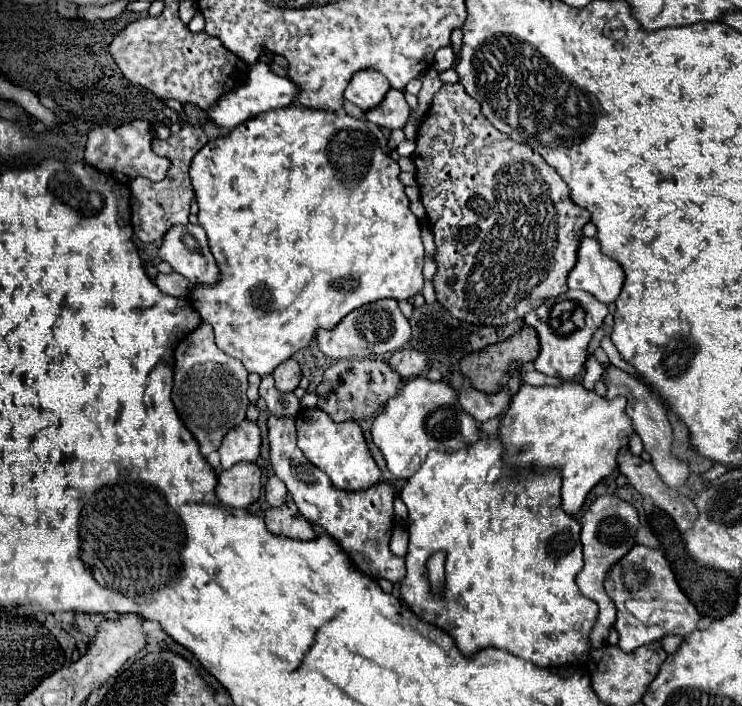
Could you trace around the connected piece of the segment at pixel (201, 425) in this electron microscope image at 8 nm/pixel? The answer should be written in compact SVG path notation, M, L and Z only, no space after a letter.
M200 324L192 334L188 334L176 346L174 358L176 358L176 368L174 368L172 402L186 428L198 440L202 456L208 456L210 452L220 448L226 432L246 418L248 372L242 366L242 362L224 354L216 346L210 324Z

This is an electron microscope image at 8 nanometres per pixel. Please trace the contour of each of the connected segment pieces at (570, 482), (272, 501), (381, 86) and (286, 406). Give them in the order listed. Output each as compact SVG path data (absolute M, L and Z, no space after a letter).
M564 380L564 382L560 382L558 386L530 386L530 384L524 384L524 386L520 386L520 390L516 392L516 396L512 398L512 404L510 404L510 408L508 408L508 412L506 412L504 420L502 420L502 426L500 426L500 438L502 438L502 442L504 442L504 446L506 446L506 462L508 462L508 464L522 466L522 468L536 468L536 470L560 466L560 468L562 468L562 480L564 480L564 482L562 482L562 508L564 508L568 514L576 514L576 512L582 508L582 504L584 504L586 496L590 494L590 490L592 490L600 480L604 480L604 478L608 478L608 476L614 474L614 470L618 468L618 452L620 452L622 448L628 448L628 442L630 442L630 436L634 434L634 428L632 428L632 422L630 422L630 418L626 416L624 408L626 408L626 400L614 400L614 402L610 402L608 398L598 396L594 390L586 390L584 384L574 382L574 380Z
M270 476L266 480L266 500L270 506L282 506L286 502L286 496L288 496L288 490L284 486L284 482L276 476Z
M362 70L352 76L352 82L348 84L344 98L348 98L352 104L356 104L362 110L370 110L372 106L378 106L386 92L390 90L390 82L384 74L378 70Z
M272 374L262 376L260 396L266 400L266 406L268 406L270 414L274 414L274 416L290 416L290 418L294 418L298 414L298 410L300 410L300 398L296 398L292 392L290 394L280 394L274 388Z

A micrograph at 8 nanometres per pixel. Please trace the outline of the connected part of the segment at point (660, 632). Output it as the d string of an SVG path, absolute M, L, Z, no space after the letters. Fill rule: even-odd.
M636 544L624 558L620 558L606 580L610 598L618 604L614 628L618 632L618 646L624 652L632 652L638 646L658 642L668 634L688 636L698 628L700 614L688 596L676 584L674 572L670 570L664 554L658 548L646 548ZM648 636L648 642L644 638ZM642 640L642 642L638 642Z

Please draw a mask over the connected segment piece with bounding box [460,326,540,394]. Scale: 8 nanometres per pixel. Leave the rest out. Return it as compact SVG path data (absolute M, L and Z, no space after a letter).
M522 326L516 334L512 334L510 338L506 338L504 342L498 342L498 344L492 344L492 346L486 346L484 350L480 352L470 352L466 354L462 360L460 360L460 370L462 374L470 380L470 384L474 388L478 388L480 392L486 392L486 394L496 394L504 388L504 380L510 372L512 366L518 366L518 364L526 364L526 362L532 362L540 352L540 344L538 344L538 336L536 332L532 330L532 326Z

